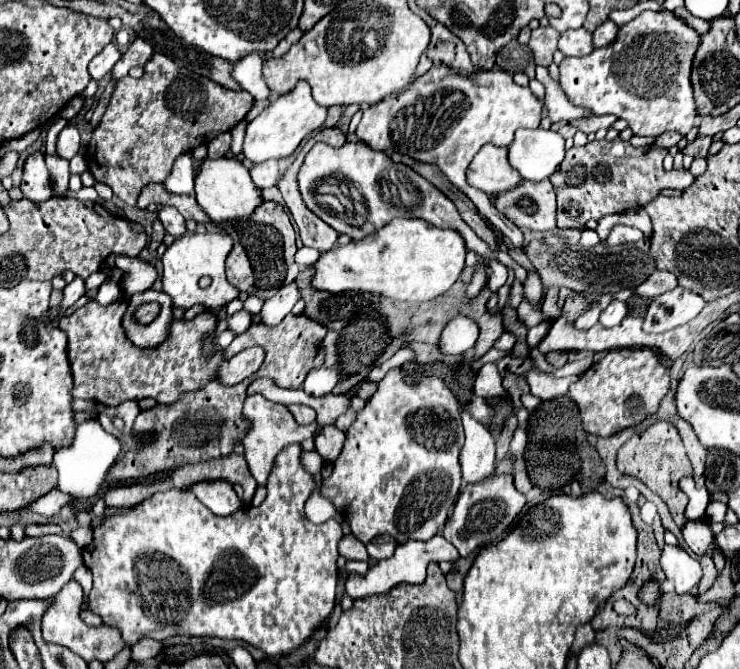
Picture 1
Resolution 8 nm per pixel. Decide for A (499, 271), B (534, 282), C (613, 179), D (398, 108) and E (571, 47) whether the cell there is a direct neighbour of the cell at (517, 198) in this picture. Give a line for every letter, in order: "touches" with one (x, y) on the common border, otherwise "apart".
A: apart
B: apart
C: touches (556, 202)
D: touches (505, 215)
E: apart

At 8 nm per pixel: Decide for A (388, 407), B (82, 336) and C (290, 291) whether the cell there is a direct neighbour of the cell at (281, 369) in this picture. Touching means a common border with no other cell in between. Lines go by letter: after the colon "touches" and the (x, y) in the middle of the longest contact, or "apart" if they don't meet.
A: apart
B: touches (254, 346)
C: touches (278, 322)

